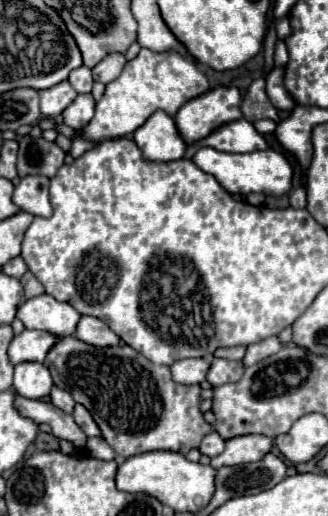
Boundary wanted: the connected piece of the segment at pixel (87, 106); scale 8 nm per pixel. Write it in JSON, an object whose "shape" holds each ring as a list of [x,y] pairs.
{"shape":[[[77,95],[77,99],[63,111],[63,123],[75,131],[81,131],[93,117],[95,101],[93,95]]]}

